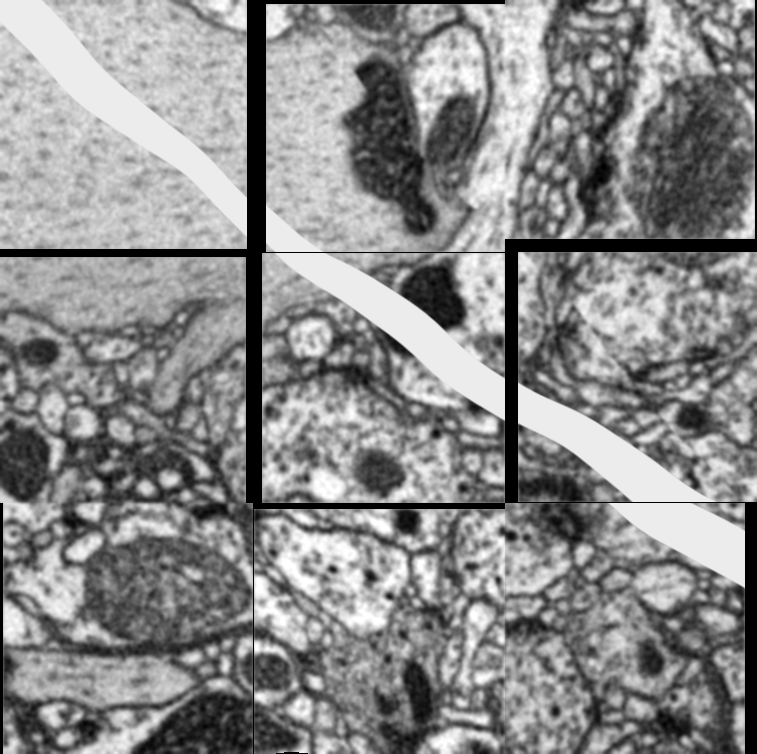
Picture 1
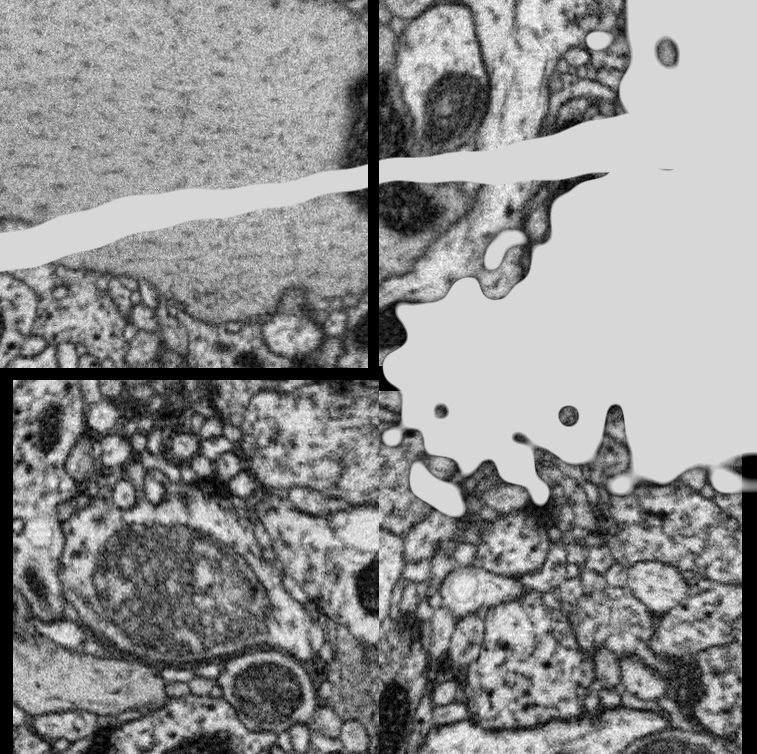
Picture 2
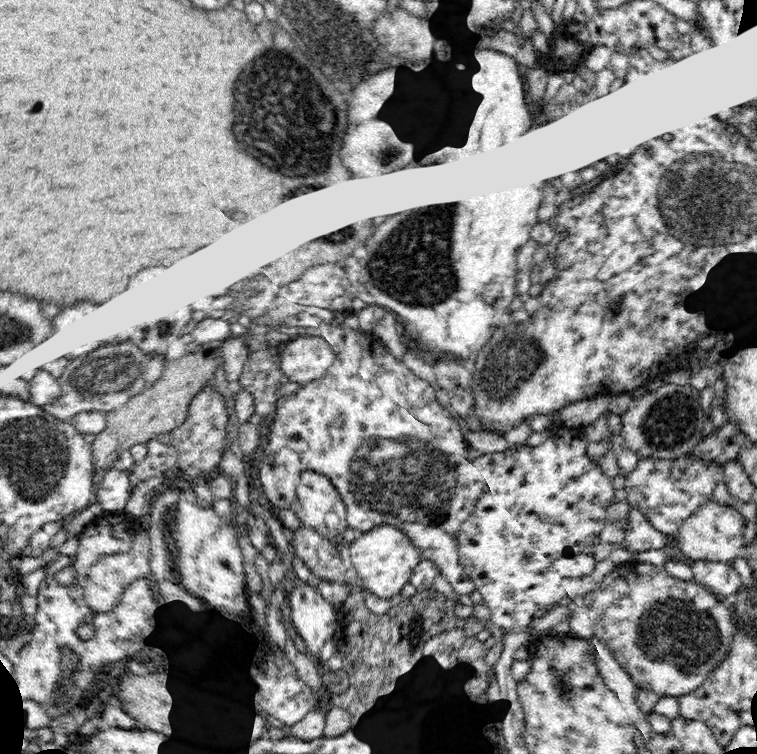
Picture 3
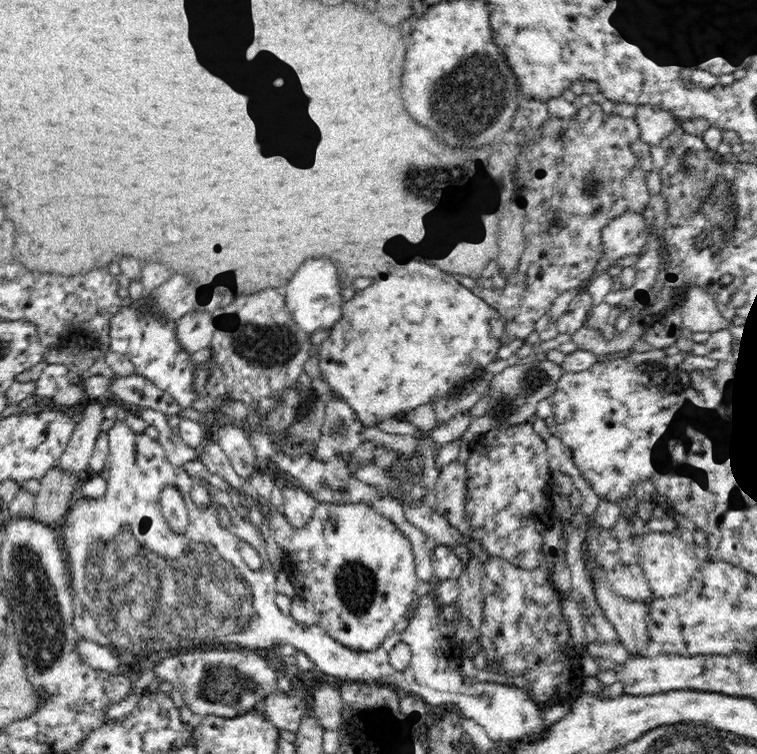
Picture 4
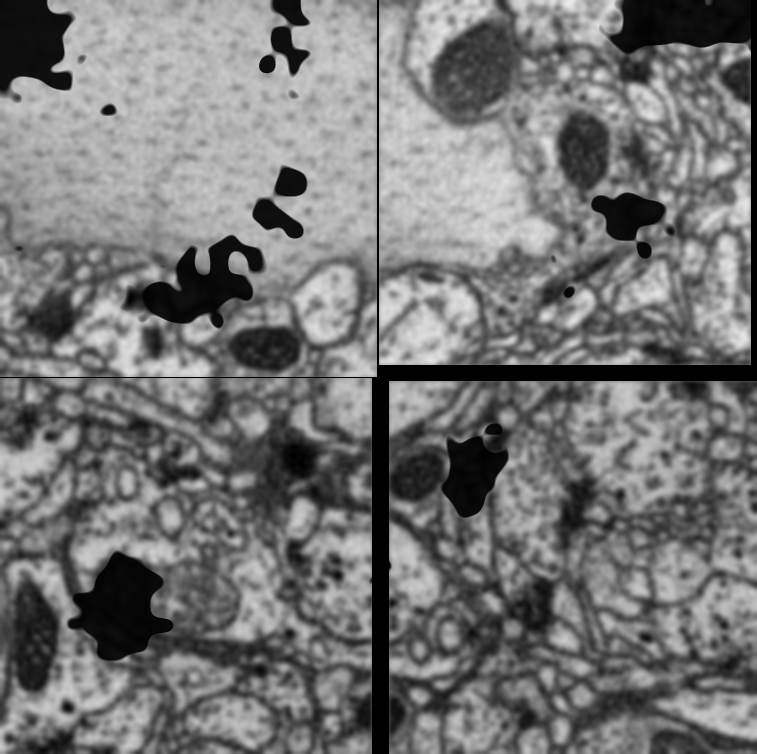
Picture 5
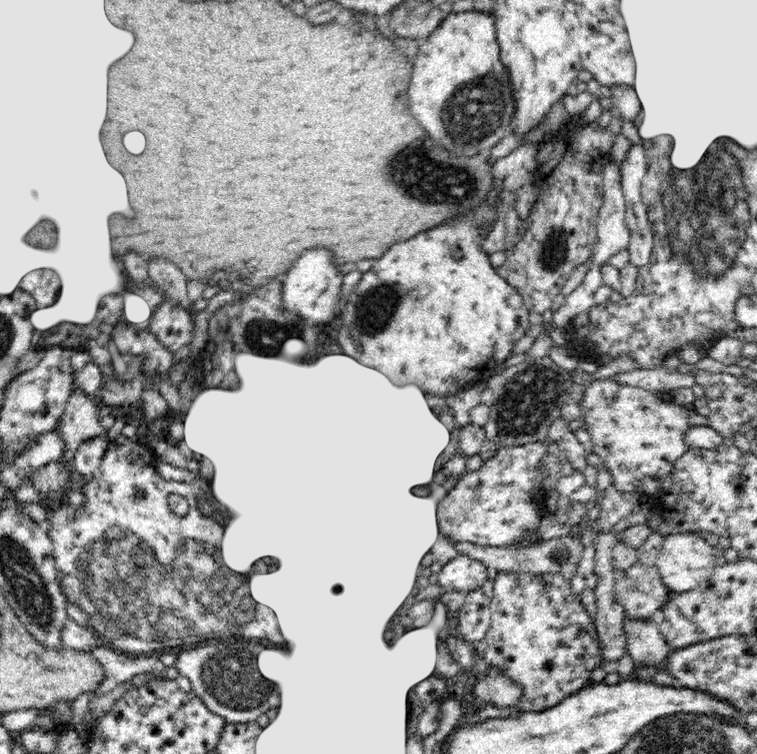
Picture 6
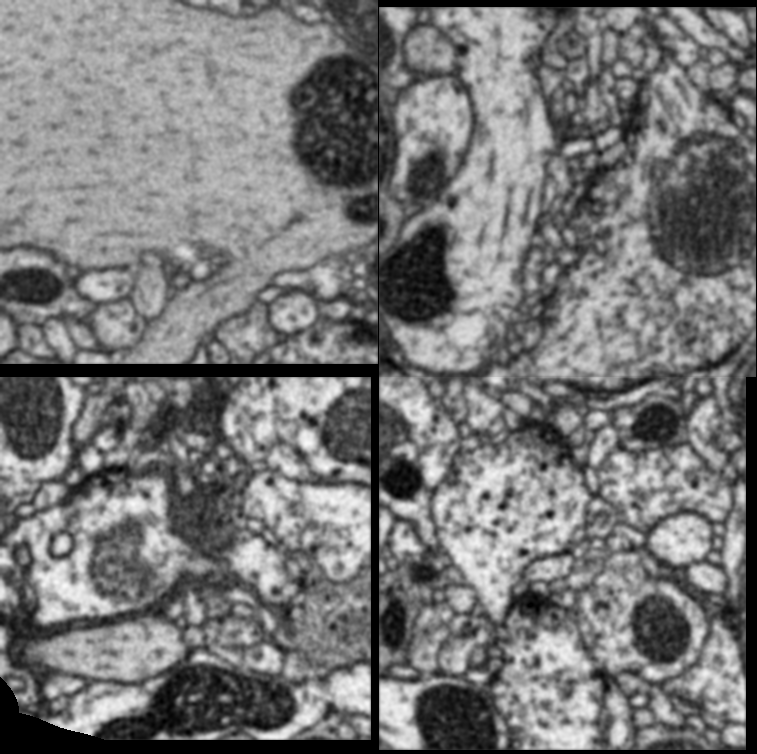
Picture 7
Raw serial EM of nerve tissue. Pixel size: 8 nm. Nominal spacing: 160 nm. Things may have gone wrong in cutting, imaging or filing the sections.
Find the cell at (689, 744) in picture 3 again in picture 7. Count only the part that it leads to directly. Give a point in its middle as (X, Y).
(665, 713)

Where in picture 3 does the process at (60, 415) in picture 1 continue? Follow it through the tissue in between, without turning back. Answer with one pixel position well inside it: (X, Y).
(44, 389)

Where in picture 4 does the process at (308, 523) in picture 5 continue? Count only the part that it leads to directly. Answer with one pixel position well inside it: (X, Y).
(299, 506)

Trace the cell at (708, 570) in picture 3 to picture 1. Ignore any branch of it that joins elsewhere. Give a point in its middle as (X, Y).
(722, 621)

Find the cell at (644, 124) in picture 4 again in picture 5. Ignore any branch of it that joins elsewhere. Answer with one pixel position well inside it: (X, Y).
(648, 107)

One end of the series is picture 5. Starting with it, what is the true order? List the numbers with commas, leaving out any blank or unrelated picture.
5, 4, 6, 2, 1, 7, 3

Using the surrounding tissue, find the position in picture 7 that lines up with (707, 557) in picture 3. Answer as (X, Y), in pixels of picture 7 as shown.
(686, 550)

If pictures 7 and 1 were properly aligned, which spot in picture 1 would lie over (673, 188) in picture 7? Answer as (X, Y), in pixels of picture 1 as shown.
(664, 142)

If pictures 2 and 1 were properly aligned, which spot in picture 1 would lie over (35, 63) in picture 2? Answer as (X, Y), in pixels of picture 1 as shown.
(38, 125)

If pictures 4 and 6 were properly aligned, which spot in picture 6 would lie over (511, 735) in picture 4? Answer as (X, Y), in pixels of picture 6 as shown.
(514, 719)

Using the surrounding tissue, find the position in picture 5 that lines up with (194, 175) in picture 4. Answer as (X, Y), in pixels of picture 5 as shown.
(188, 174)

